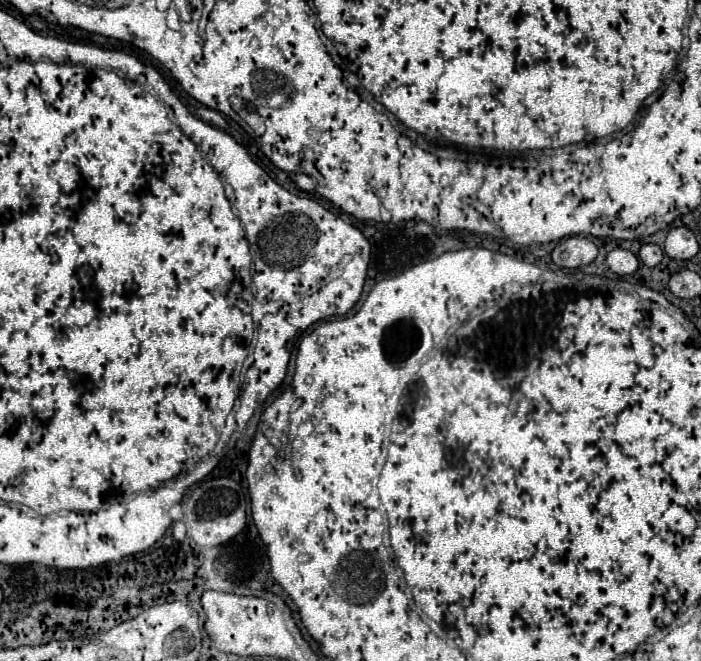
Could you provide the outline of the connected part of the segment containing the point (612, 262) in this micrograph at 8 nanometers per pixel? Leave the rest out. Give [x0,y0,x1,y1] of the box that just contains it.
[606,249,638,275]

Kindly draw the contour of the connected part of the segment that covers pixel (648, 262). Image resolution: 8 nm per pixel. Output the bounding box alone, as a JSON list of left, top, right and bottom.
[638,245,664,267]

